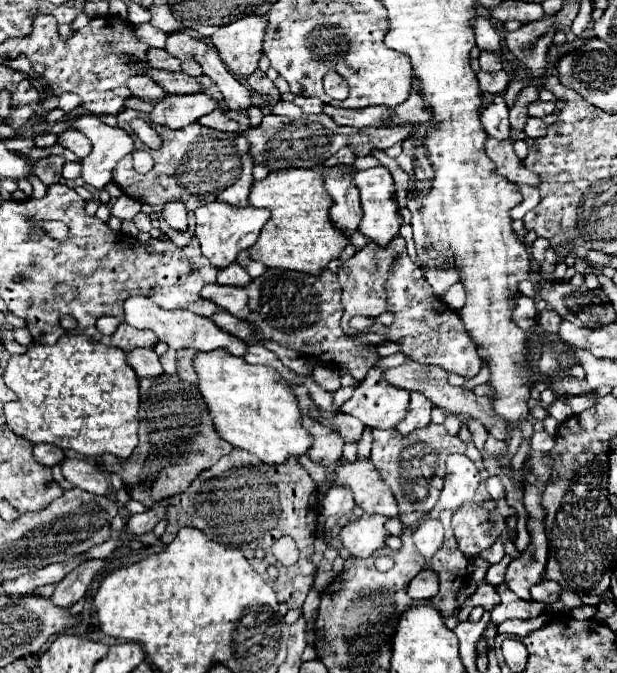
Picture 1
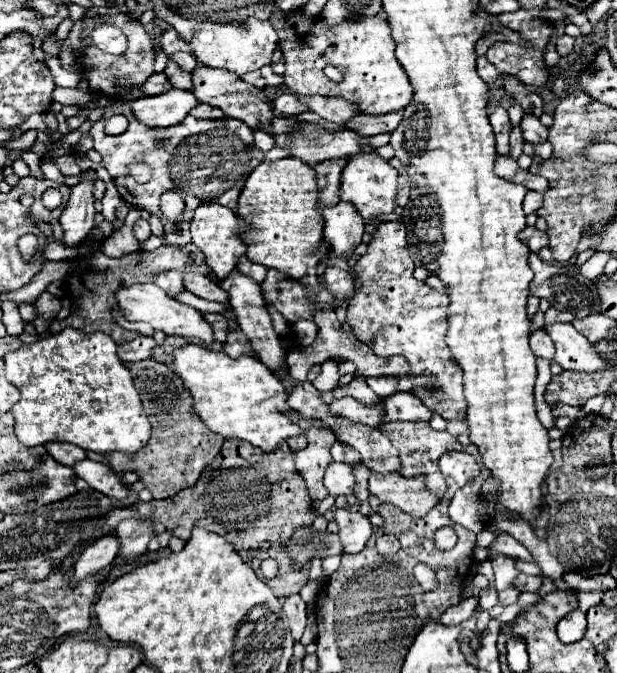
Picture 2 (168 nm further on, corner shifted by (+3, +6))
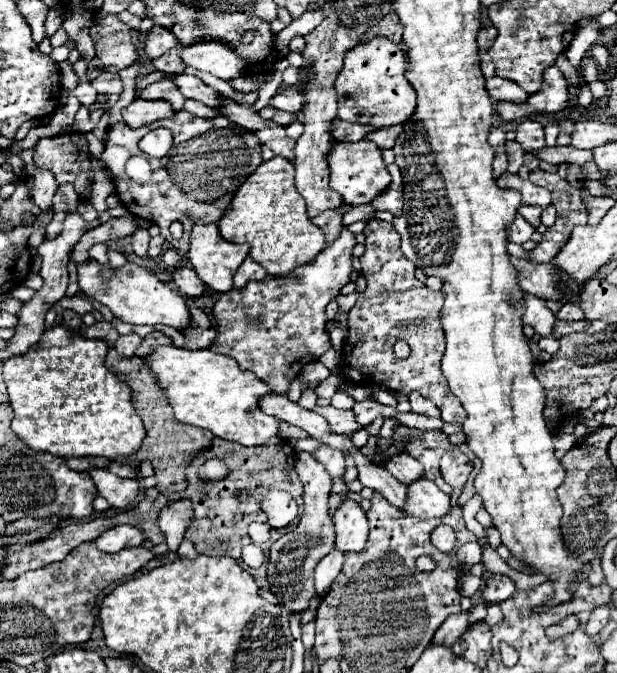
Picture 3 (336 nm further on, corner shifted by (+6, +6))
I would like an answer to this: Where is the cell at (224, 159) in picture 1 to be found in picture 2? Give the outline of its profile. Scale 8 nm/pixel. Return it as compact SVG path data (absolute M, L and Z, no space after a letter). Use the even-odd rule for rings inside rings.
M115 103L113 107L105 109L103 117L97 123L93 123L93 127L89 129L89 135L93 137L93 143L95 143L93 147L103 157L101 165L109 171L115 187L119 189L119 195L129 205L147 209L151 215L157 215L165 225L165 239L169 243L181 245L181 247L191 241L189 233L187 233L187 237L171 235L171 233L177 233L177 229L181 229L181 225L175 225L175 221L169 221L163 217L163 213L159 211L159 195L167 189L173 189L173 191L179 191L181 195L185 195L185 211L177 219L177 223L183 223L183 225L191 221L193 209L197 205L201 205L203 201L215 201L215 203L231 207L235 211L241 189L245 185L245 179L263 161L263 151L257 149L253 143L253 131L237 119L211 121L211 119L195 119L189 115L179 125L157 129L157 127L143 125L131 113L129 103ZM117 113L125 115L129 119L129 129L121 135L107 135L103 131L105 121ZM223 143L225 143L225 147L223 147ZM217 145L219 145L219 149L217 149ZM221 147L225 151L221 151ZM221 159L225 159L225 163ZM133 161L143 161L151 167L153 177L149 183L133 181L133 177L129 175L129 163L133 163Z

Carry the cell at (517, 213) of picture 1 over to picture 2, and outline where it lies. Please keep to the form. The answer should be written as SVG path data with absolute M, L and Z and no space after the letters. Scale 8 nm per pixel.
M529 191L525 195L525 201L523 201L523 211L529 215L529 213L537 211L541 205L543 205L543 195L537 191Z

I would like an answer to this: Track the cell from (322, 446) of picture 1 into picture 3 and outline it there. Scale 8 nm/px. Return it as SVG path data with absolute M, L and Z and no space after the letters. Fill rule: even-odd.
M300 453L296 459L296 471L300 481L304 483L304 515L298 527L272 545L270 561L268 561L268 583L270 591L278 597L290 613L302 613L308 609L310 599L316 595L314 569L324 553L330 553L334 539L334 525L330 517L328 497L332 493L332 479L324 465L320 465L310 453ZM300 577L302 581L300 581Z

